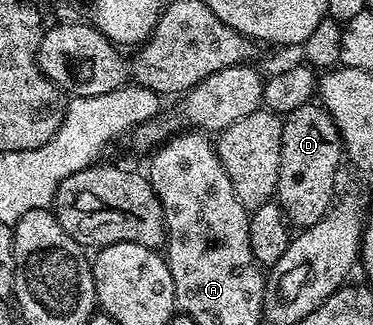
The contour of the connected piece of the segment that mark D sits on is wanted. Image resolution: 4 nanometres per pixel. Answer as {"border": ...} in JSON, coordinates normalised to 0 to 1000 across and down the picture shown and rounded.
{"border":[[[828,308],[807,320],[807,332],[786,332],[786,345],[759,363],[753,517],[737,609],[769,671],[772,698],[807,711],[877,662],[903,606],[898,532],[922,498],[920,425],[893,357],[882,357],[863,320]]]}

